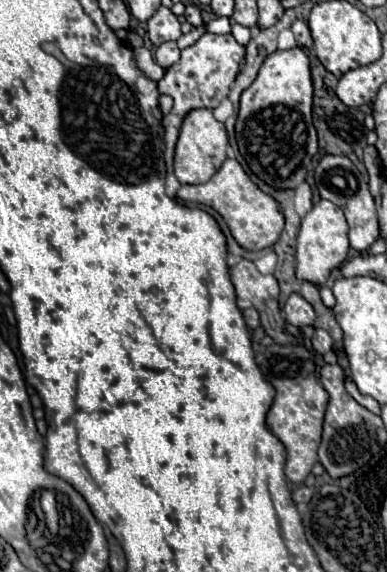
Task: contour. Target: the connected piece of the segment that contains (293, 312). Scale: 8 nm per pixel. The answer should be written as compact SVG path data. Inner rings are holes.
M293 293L285 307L283 307L283 313L285 313L285 319L295 325L295 327L305 327L305 325L313 325L315 323L315 311L313 311L313 305L309 301L305 301L301 295Z

